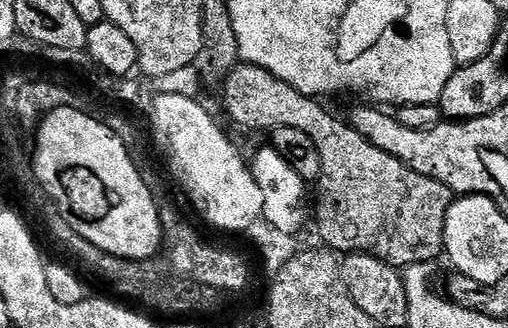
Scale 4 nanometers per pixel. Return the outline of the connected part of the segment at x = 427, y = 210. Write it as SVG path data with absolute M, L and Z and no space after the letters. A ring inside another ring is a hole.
M241 63L230 71L222 86L224 98L222 104L227 120L241 125L244 129L253 129L256 133L271 134L278 127L294 127L294 131L302 131L302 135L310 135L314 147L318 147L318 155L322 159L322 171L316 189L316 229L327 248L340 255L349 253L369 253L372 257L382 259L388 265L394 265L404 271L414 264L435 262L436 256L444 253L444 228L446 215L454 200L452 190L442 183L430 179L426 175L418 175L406 163L394 159L394 155L386 155L370 139L362 139L358 131L354 131L347 120L335 117L328 109L320 106L315 97L307 97L302 91L290 87L278 75L270 75L257 65Z

